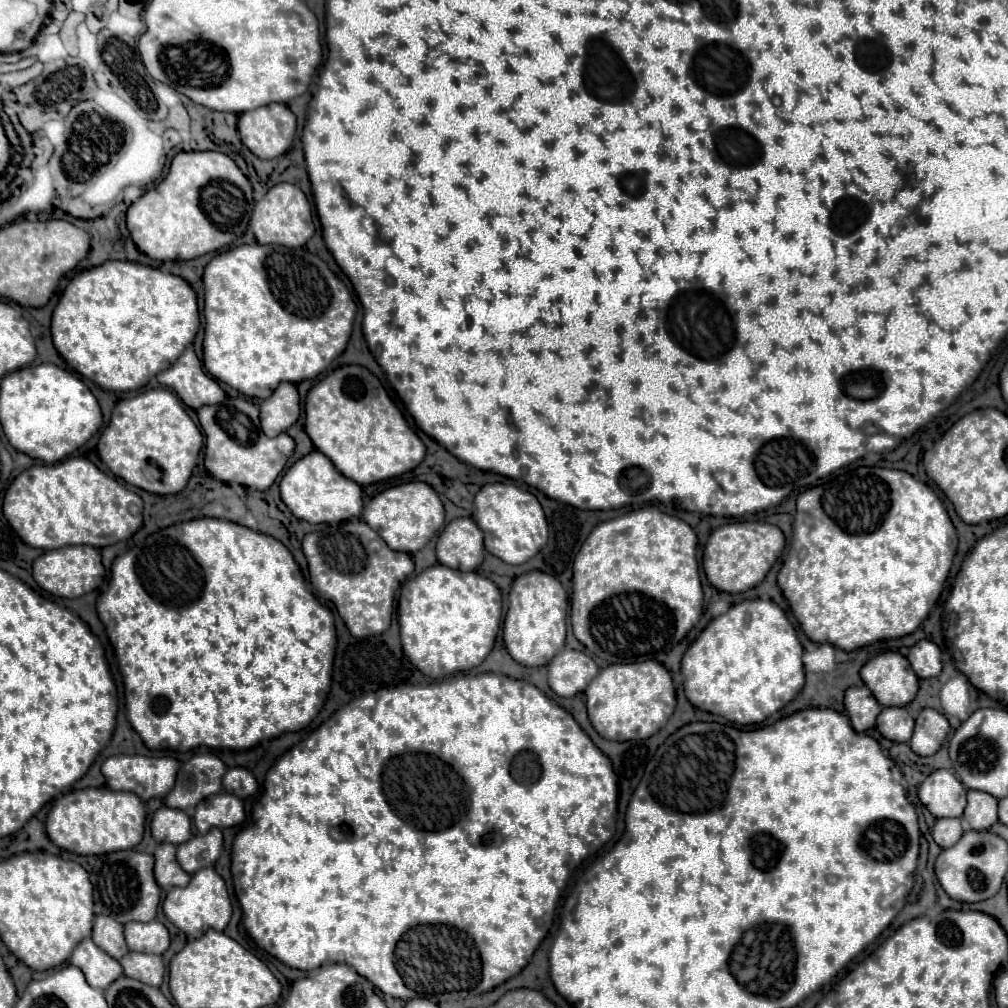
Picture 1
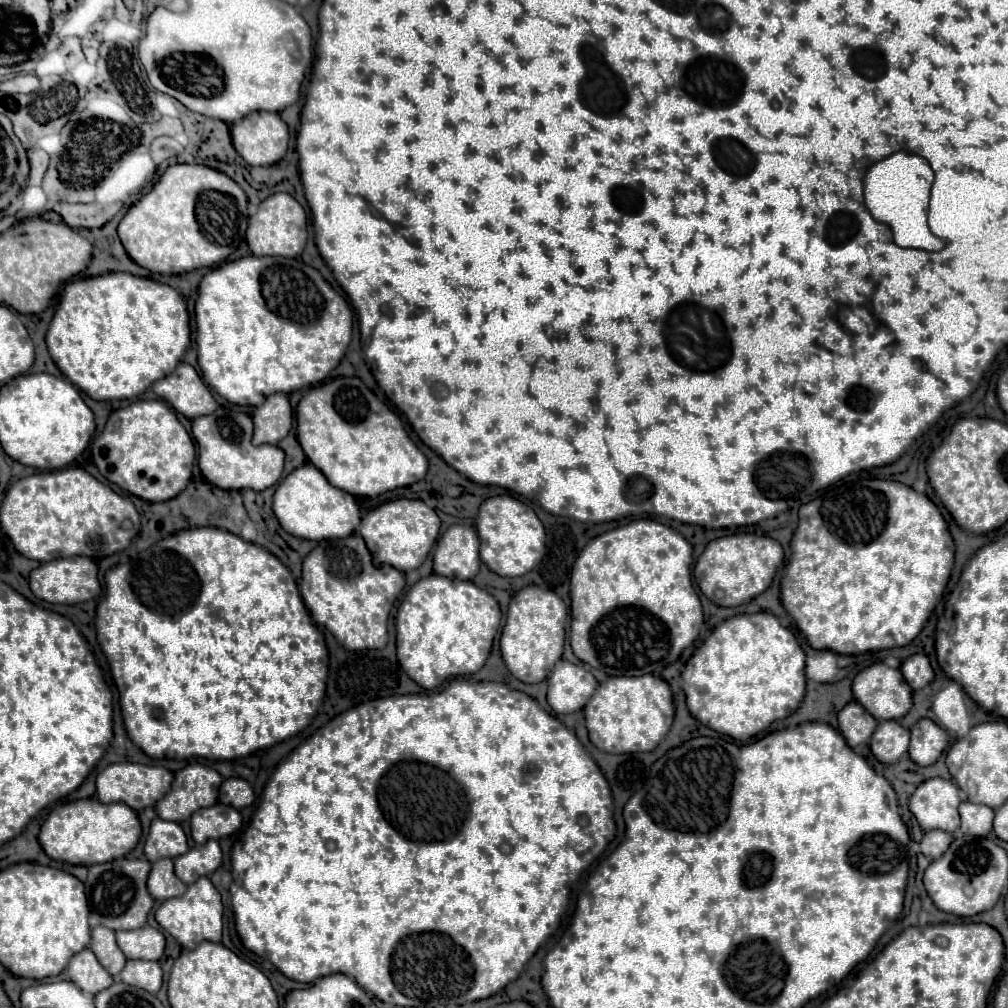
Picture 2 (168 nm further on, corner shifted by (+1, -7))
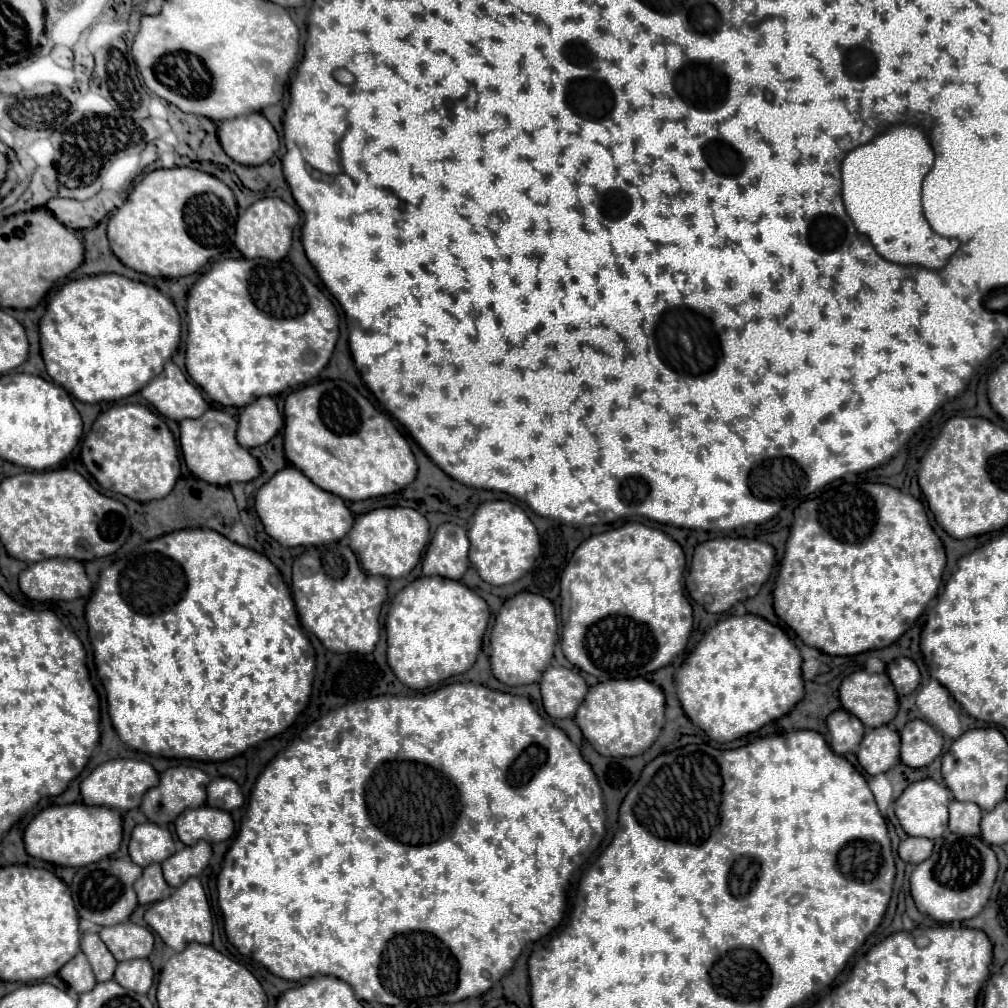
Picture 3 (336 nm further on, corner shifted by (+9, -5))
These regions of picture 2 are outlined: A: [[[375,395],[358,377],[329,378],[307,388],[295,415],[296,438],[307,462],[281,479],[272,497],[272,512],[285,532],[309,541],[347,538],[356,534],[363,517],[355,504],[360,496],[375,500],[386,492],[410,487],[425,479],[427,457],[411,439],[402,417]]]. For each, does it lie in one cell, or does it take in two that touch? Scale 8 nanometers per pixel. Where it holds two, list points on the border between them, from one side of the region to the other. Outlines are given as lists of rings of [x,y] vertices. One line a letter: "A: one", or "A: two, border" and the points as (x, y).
A: two, border (307, 462), (312, 463), (333, 485), (352, 494), (357, 499)

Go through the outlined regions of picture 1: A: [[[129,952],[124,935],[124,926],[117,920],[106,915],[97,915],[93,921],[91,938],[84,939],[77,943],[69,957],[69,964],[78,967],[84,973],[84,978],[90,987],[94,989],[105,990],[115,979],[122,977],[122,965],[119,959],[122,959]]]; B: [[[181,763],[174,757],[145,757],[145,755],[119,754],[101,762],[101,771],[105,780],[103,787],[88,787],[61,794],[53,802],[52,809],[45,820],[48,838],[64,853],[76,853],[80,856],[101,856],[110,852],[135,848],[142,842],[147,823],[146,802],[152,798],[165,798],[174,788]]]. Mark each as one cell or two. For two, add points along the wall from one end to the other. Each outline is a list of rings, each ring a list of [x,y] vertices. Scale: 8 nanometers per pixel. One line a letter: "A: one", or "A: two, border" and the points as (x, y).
A: two, border (90, 938), (104, 950), (118, 960)
B: two, border (105, 786), (112, 790), (127, 790), (135, 793), (145, 803)

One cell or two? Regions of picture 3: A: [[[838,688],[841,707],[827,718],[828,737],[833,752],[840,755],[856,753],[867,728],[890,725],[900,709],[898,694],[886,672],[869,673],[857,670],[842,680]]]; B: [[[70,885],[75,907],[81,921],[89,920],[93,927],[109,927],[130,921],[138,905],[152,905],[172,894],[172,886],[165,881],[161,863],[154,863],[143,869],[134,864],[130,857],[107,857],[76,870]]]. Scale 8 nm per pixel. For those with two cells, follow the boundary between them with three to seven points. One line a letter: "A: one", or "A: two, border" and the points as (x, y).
A: two, border (841, 707), (852, 712), (867, 727)
B: two, border (143, 869), (133, 884), (138, 904)

